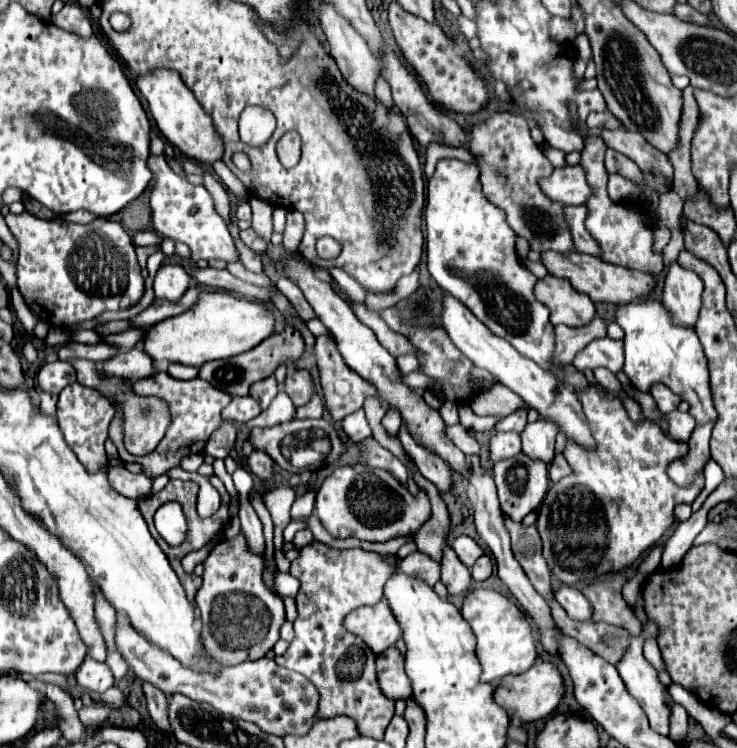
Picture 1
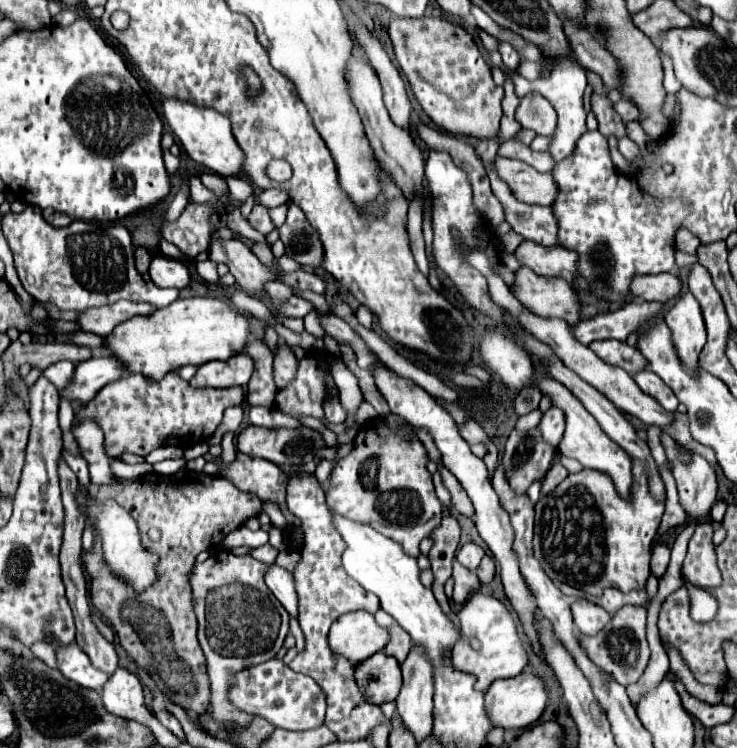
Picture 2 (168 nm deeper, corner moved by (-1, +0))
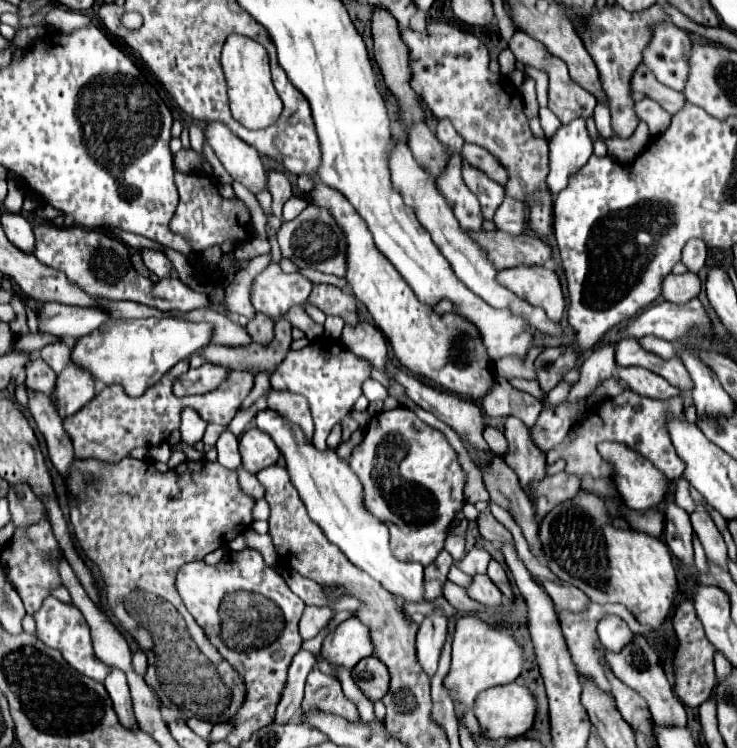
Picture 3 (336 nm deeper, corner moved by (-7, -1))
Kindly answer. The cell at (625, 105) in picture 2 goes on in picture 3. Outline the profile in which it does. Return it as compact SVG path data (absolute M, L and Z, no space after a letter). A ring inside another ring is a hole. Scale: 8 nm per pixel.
M645 98L643 104L635 104L635 112L637 112L637 116L639 116L643 122L647 122L649 132L651 132L653 136L663 134L663 132L669 128L669 124L671 124L671 114L665 112L665 110L663 110L655 100L651 100L651 98Z

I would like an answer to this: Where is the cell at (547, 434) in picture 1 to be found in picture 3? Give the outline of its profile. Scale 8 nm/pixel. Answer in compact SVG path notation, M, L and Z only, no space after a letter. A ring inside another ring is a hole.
M615 344L599 346L589 354L589 358L581 366L581 378L573 386L569 400L575 402L575 398L587 398L591 392L605 380L611 378L617 372L615 364Z

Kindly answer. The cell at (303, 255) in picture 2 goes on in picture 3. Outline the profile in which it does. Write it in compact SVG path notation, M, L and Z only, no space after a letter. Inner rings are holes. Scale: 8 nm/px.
M309 204L295 220L283 222L283 226L277 232L281 254L289 260L293 260L299 268L315 266L319 272L345 276L347 272L347 240L343 240L343 230L337 228L335 220L325 208L315 208Z

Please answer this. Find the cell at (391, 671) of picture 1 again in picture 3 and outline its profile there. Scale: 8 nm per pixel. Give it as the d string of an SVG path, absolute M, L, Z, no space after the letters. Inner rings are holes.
M375 656L359 660L359 664L355 664L355 668L351 670L351 676L371 702L381 700L387 694L389 672L387 666Z

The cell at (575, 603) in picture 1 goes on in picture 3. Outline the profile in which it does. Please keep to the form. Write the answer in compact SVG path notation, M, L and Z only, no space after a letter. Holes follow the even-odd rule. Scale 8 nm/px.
M605 616L597 626L597 634L609 652L621 652L635 638L635 634L619 616Z

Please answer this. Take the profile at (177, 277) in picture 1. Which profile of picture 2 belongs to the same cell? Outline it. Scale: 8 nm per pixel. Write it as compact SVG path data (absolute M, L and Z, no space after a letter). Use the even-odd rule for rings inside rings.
M155 255L149 267L151 281L157 287L173 287L173 289L183 289L189 285L189 271L179 259L171 259L165 255Z

